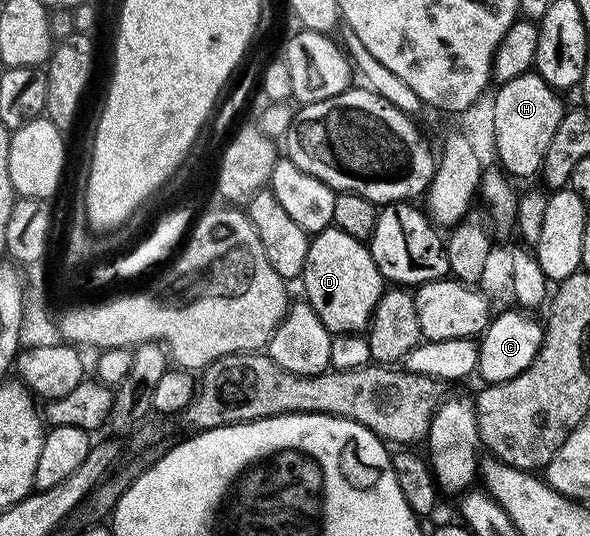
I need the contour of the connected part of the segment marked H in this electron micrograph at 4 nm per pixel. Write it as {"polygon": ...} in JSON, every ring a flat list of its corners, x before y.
{"polygon":[[530,70,517,78,502,83,494,95,495,102,495,146,500,167,510,177,533,176,542,171,547,146,559,130,559,122,567,110,560,100,558,89]]}

